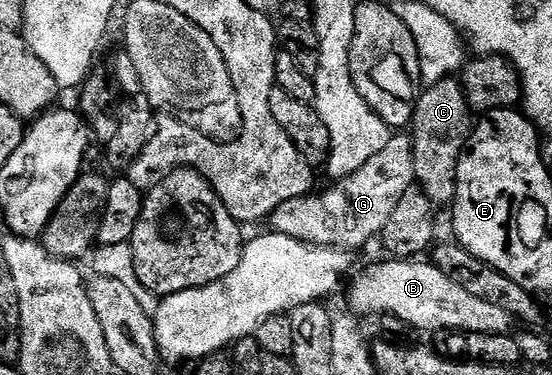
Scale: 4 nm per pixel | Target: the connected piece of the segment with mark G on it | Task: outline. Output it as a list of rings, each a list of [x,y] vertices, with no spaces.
[[[393,135],[390,143],[366,163],[354,175],[337,180],[333,189],[328,189],[325,193],[313,191],[307,197],[290,199],[290,203],[282,203],[272,213],[270,218],[271,232],[290,235],[290,239],[298,239],[307,245],[327,245],[329,249],[343,249],[345,251],[357,251],[363,247],[367,241],[376,241],[380,232],[386,227],[386,222],[390,219],[390,214],[394,207],[398,207],[398,199],[402,199],[406,187],[413,185],[416,179],[414,171],[414,147],[412,146],[411,136]]]

